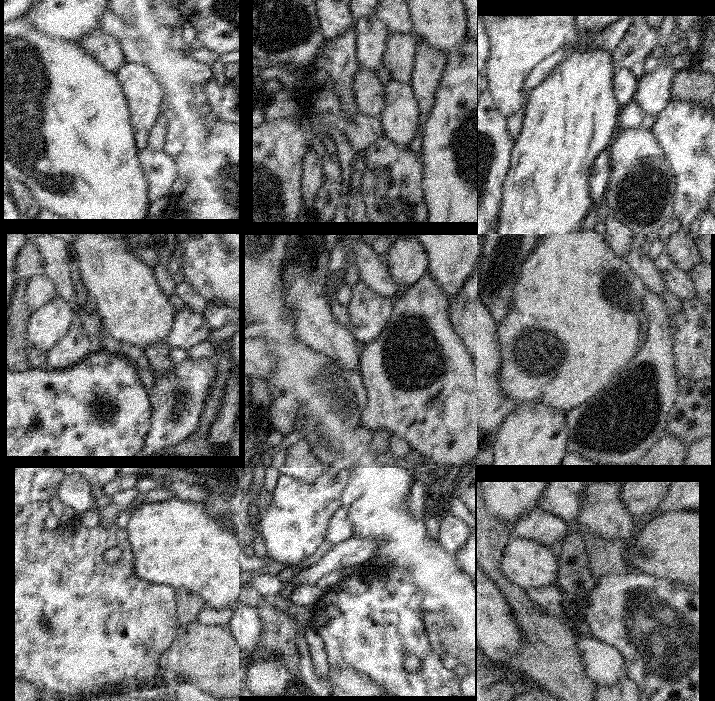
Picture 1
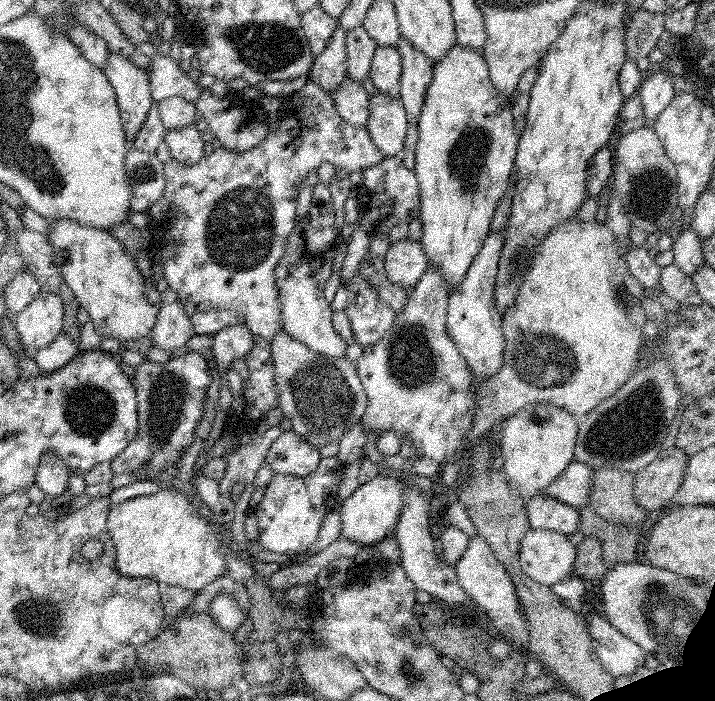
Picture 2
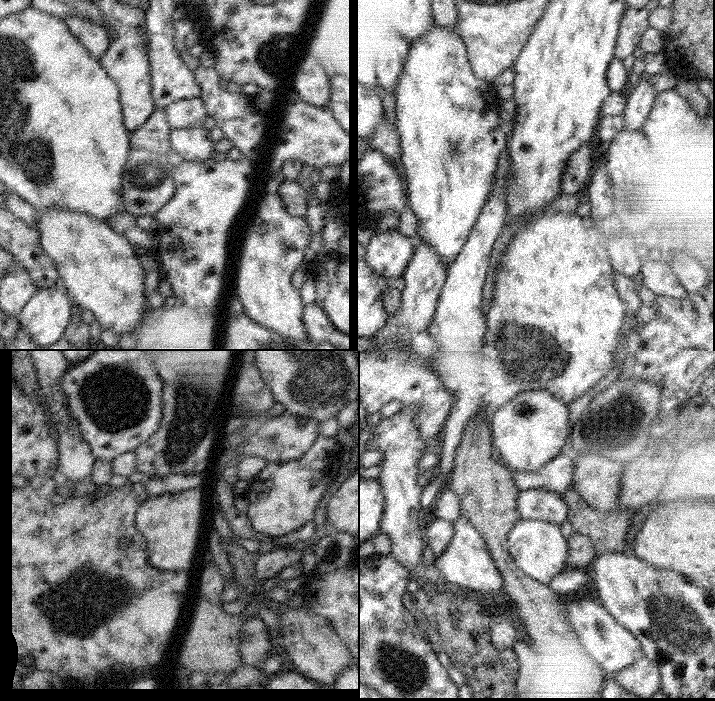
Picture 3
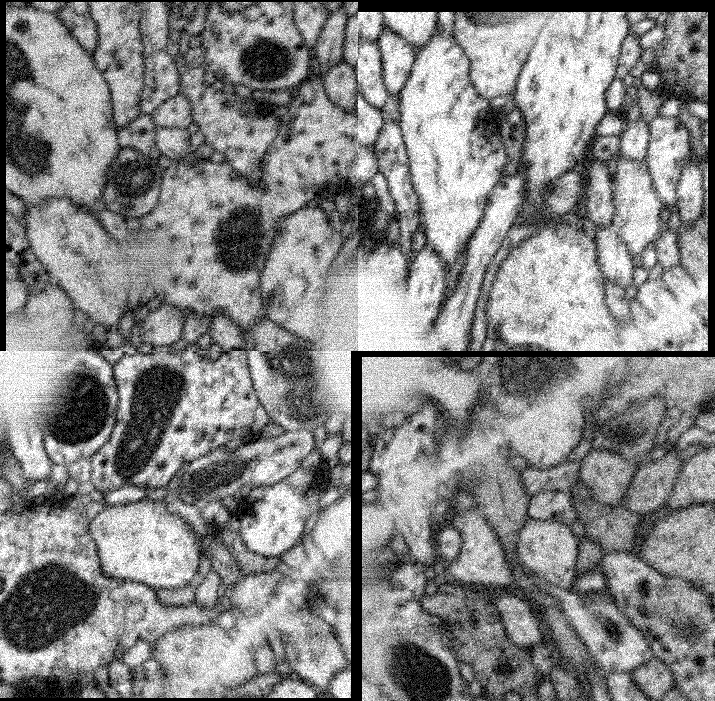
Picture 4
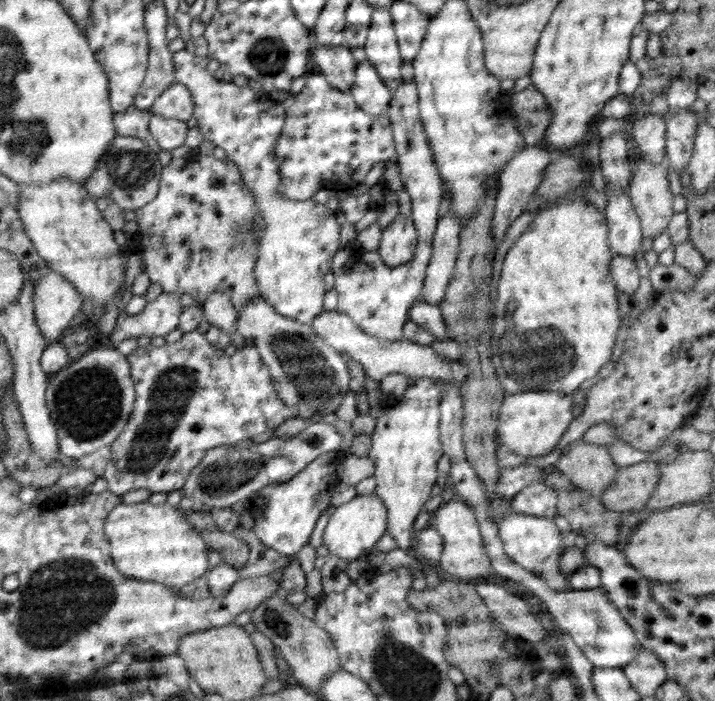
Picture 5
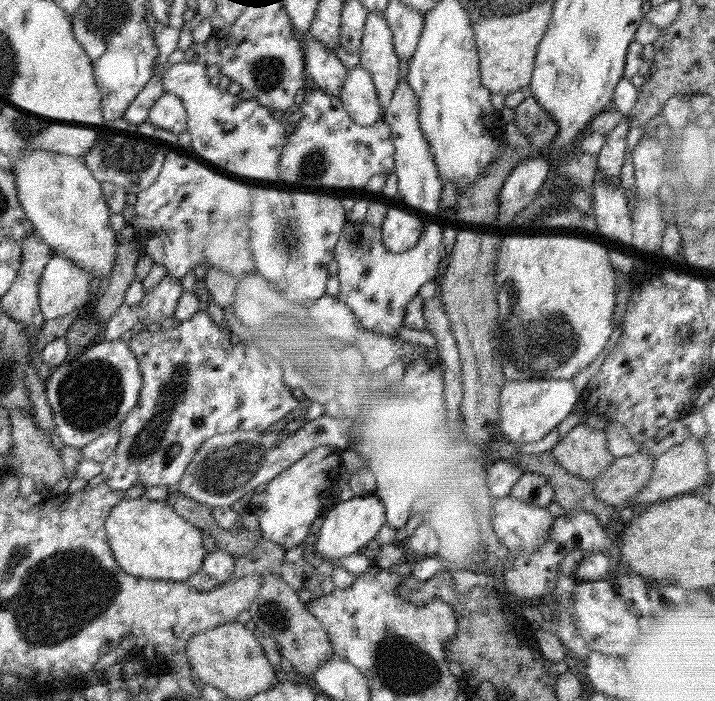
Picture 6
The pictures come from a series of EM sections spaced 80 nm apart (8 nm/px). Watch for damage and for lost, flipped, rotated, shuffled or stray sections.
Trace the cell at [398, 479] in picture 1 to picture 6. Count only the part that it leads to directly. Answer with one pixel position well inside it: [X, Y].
[346, 528]

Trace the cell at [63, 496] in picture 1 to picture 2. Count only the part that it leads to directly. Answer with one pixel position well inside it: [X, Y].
[52, 478]

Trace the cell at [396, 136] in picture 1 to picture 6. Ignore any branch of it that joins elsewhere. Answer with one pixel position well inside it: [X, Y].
[359, 98]

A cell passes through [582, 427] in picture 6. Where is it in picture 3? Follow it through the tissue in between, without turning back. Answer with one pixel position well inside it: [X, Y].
[597, 479]

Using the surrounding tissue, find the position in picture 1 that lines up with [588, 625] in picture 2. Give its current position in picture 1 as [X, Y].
[567, 631]

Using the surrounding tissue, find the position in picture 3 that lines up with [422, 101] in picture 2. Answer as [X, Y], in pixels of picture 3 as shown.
[401, 96]

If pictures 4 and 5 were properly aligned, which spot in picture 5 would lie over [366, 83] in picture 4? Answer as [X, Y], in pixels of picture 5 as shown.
[381, 66]

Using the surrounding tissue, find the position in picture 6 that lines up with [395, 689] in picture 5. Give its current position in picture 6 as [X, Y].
[397, 683]

